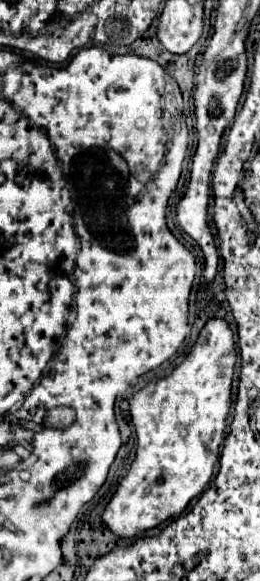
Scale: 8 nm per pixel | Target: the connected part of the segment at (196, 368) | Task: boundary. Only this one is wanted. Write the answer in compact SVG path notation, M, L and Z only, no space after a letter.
M221 319L209 321L185 361L173 369L171 375L149 383L147 387L133 393L131 399L131 421L137 435L137 453L135 461L129 467L129 473L123 477L117 493L101 513L105 529L121 539L131 539L145 529L157 527L159 523L179 517L191 499L195 499L209 485L213 467L219 459L219 447L225 439L227 417L231 409L231 381L235 371L235 341L233 331Z

